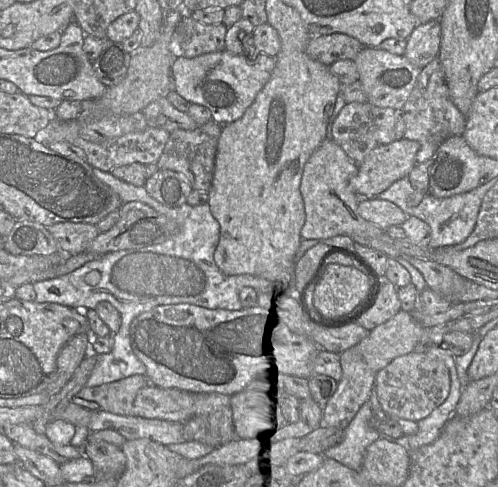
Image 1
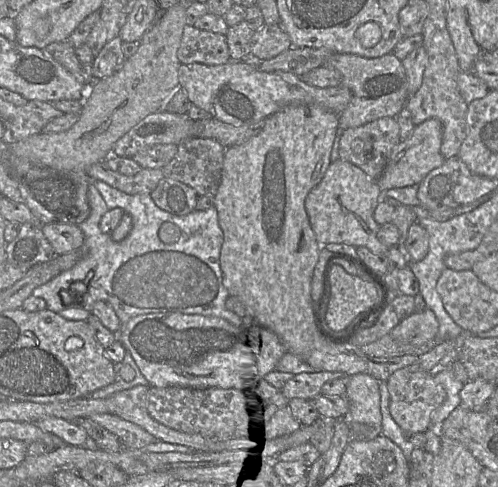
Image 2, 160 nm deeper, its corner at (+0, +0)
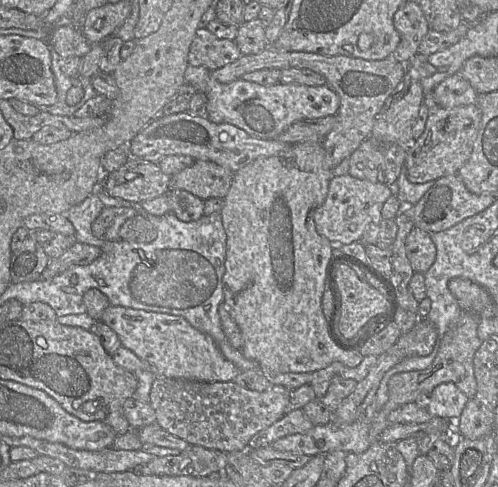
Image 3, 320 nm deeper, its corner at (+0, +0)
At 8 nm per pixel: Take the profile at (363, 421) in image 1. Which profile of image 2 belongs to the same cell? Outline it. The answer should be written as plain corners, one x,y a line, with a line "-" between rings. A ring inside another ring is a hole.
361,373
347,379
346,396
349,411
344,419
349,422
366,424
381,432
380,381
368,373

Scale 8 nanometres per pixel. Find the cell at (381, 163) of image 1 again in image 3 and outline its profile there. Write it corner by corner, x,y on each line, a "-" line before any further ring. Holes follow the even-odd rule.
477,104
432,110
424,132
407,148
404,166
408,180
421,184
458,174
471,156
481,118
482,113

